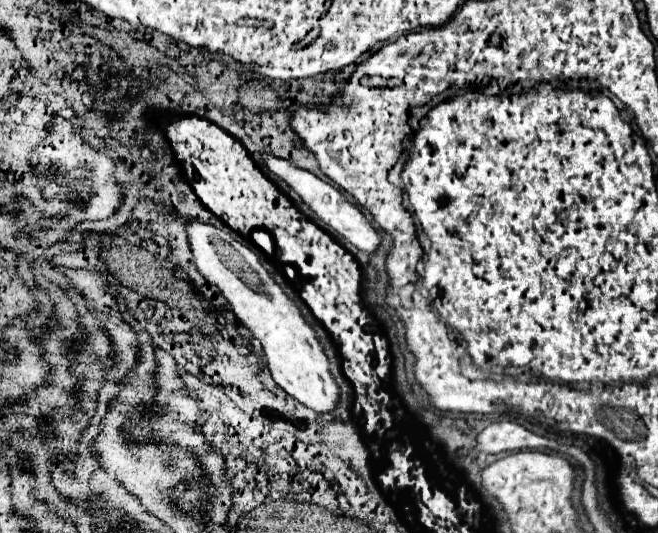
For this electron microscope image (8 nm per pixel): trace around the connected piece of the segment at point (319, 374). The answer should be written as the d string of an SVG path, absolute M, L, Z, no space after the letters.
M187 218L185 220L185 232L187 232L193 264L197 266L199 274L209 284L213 284L213 286L219 288L219 292L231 304L231 310L237 316L237 320L261 342L265 358L267 358L267 366L269 366L269 372L271 372L273 380L289 396L293 396L295 400L299 400L301 404L305 404L307 408L311 408L315 412L331 412L331 410L335 410L337 400L339 400L339 388L337 388L333 376L329 374L329 362L327 362L327 356L323 354L323 348L321 348L319 340L315 338L313 328L301 316L299 308L285 296L285 292L275 284L275 280L271 278L271 274L261 266L257 254L253 254L247 246L243 246L235 238L231 238L225 230L221 230L221 228L213 226L213 224L201 222L197 218Z

